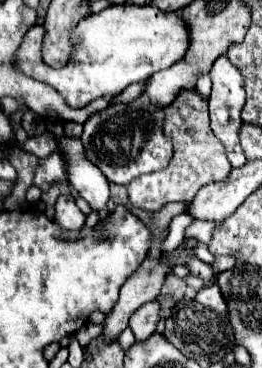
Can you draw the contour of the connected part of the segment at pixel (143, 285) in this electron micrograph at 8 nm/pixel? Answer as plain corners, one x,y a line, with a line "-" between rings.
145,260
133,276
127,278
127,282
121,286
119,292
119,300
113,306
113,310
105,316
103,322
103,340
111,342
115,340
125,328
129,318
133,316
133,312
137,308
141,308
143,304
155,300
155,296
161,290
163,278
165,274
171,272
169,262
161,262
161,260

